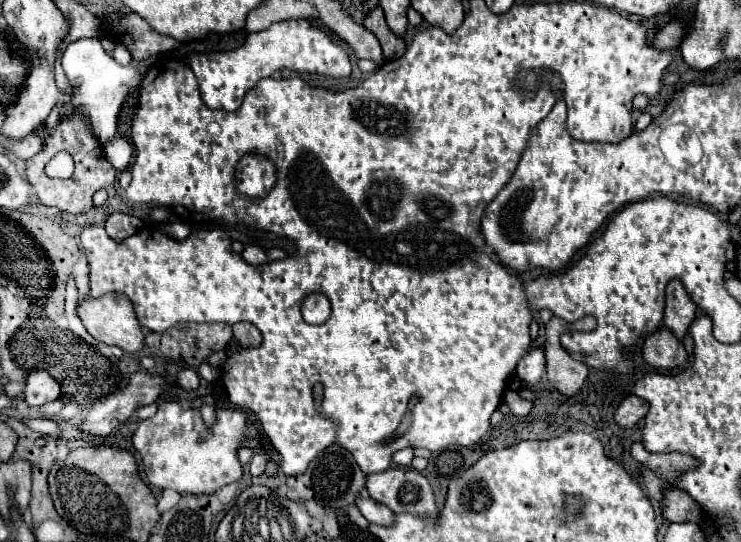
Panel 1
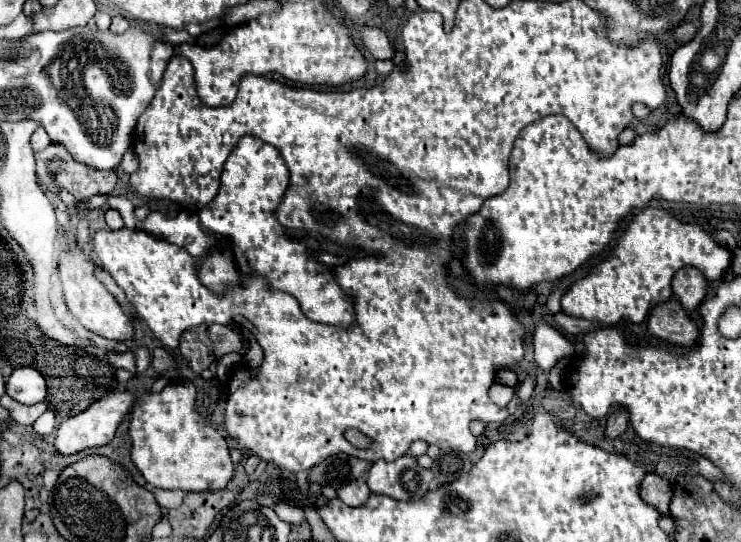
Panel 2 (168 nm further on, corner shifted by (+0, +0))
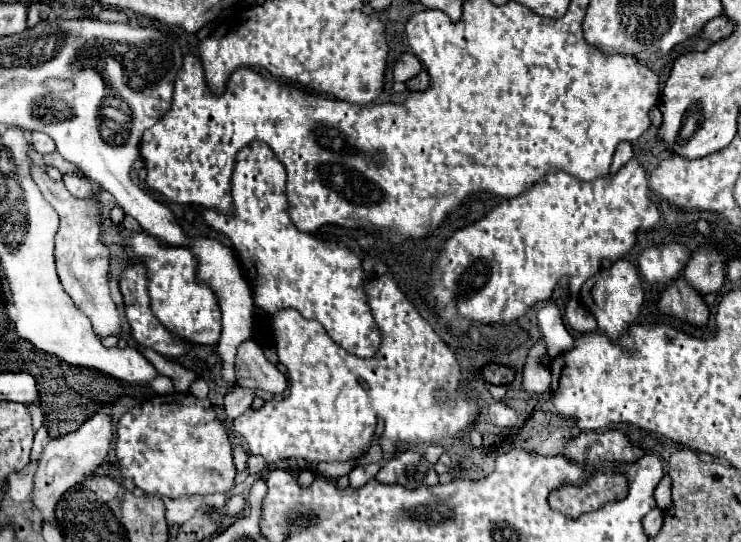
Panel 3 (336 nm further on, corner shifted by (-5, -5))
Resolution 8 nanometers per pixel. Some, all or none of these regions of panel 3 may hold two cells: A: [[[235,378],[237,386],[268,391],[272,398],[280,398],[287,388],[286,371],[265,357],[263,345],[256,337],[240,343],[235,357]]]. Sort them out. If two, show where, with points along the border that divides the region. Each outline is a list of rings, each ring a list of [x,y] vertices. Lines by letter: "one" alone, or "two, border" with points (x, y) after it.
A: one

